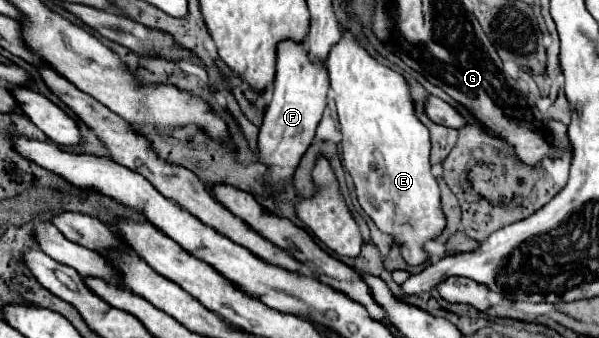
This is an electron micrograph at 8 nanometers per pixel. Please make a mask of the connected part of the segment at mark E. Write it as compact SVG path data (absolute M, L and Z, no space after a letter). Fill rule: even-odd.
M344 33L340 43L330 51L326 67L340 121L342 163L356 185L358 203L380 231L394 237L394 241L400 245L400 255L408 265L424 265L428 261L424 245L428 241L434 241L444 231L446 217L440 205L438 183L430 173L428 129L418 121L414 113L410 87L400 73L374 61L350 33Z

